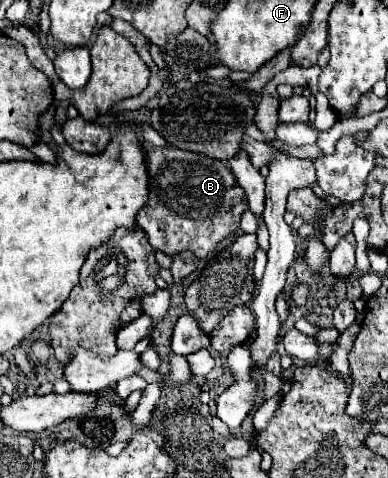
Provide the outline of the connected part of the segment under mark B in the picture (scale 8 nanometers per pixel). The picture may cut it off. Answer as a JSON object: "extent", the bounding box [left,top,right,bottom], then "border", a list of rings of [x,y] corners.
{"extent":[136,148,248,258],"border":[[[146,148],[146,164],[150,176],[150,202],[138,212],[136,220],[156,252],[176,256],[182,250],[190,250],[198,258],[206,258],[220,246],[222,240],[226,240],[240,228],[240,218],[248,210],[246,194],[224,162],[178,148]]]}

